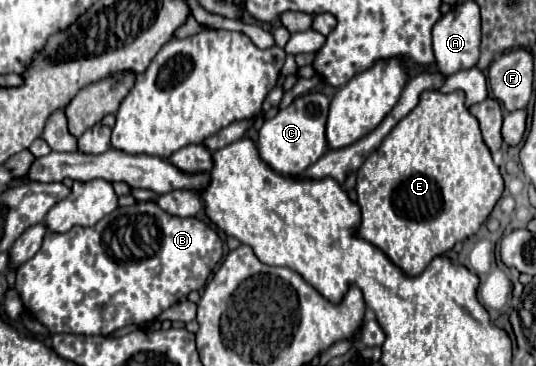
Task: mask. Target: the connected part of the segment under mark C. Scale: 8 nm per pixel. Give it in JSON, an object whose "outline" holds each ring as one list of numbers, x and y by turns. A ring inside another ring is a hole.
{"outline":[[307,92,291,102,285,110,277,112,271,120,267,120,259,130,257,150,259,158,277,174,283,176,299,176,315,164,329,148,325,138,325,122,327,122,329,100,319,92]]}

